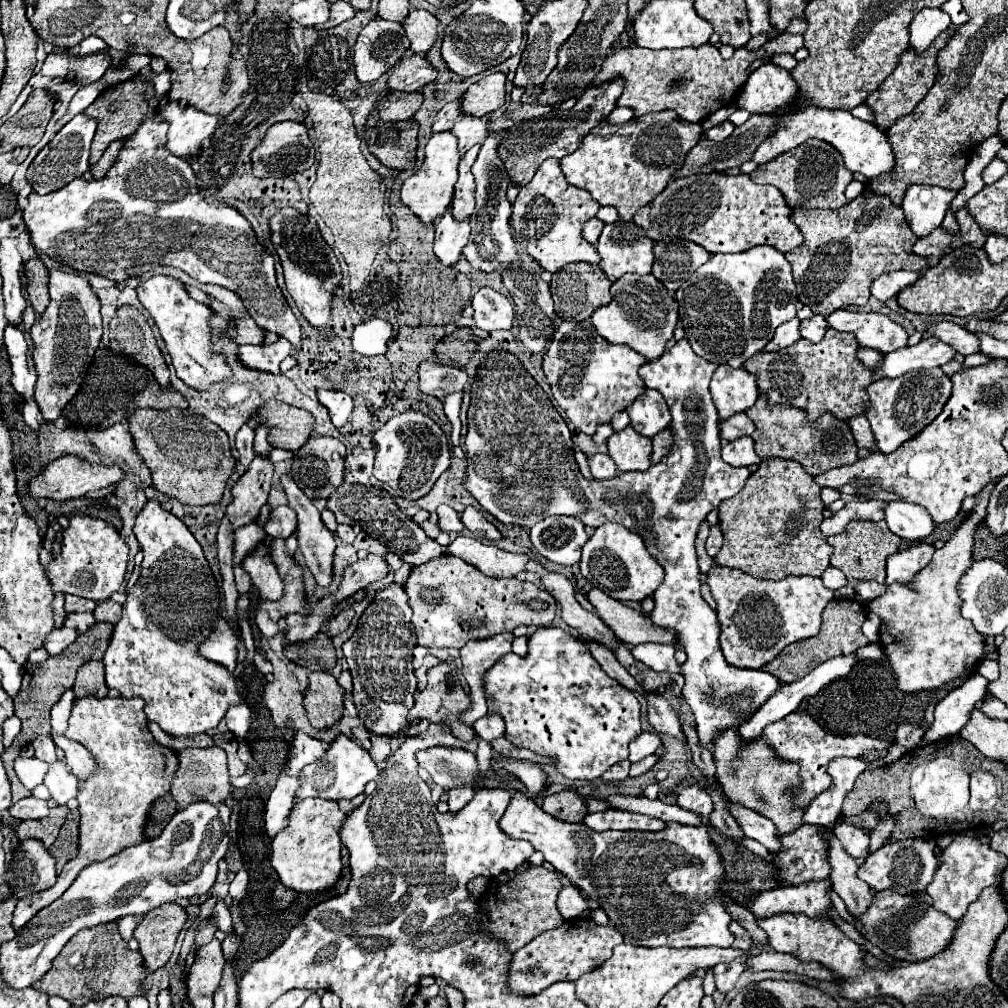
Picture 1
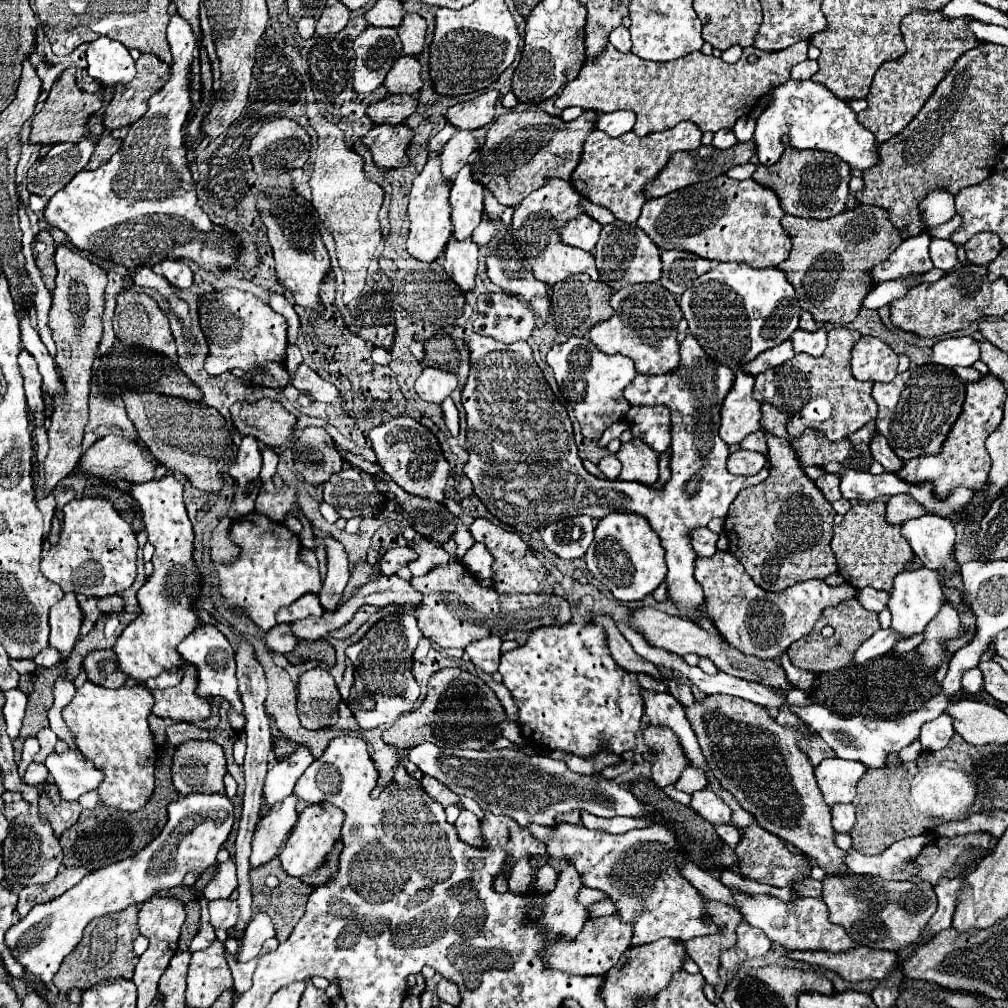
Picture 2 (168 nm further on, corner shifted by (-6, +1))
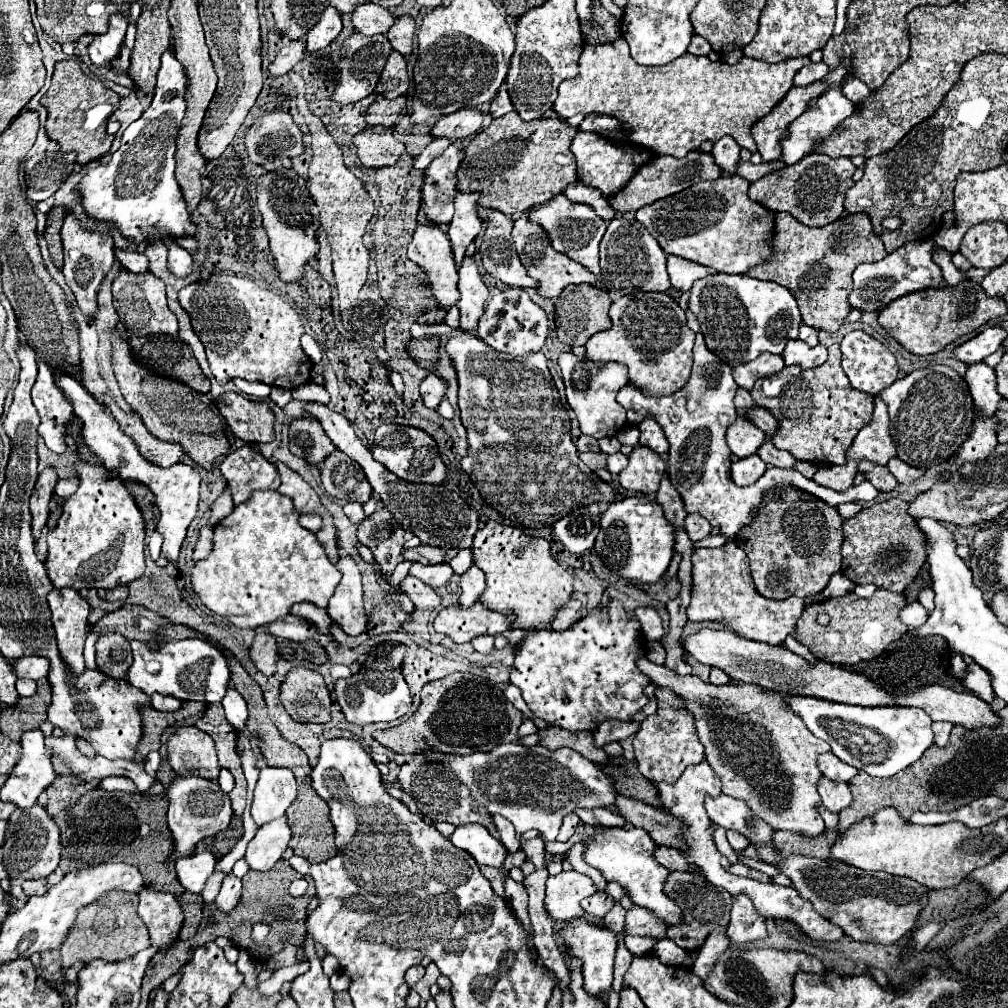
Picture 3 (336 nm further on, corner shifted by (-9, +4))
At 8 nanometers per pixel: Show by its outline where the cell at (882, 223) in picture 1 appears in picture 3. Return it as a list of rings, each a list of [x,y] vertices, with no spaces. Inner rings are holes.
[[[776,213],[774,225],[772,259],[760,267],[752,267],[748,275],[788,287],[798,301],[806,325],[838,331],[852,311],[848,305],[852,293],[852,271],[860,263],[880,261],[888,255],[882,239],[872,229],[870,217],[866,213],[848,213],[826,227],[808,227],[788,213]]]

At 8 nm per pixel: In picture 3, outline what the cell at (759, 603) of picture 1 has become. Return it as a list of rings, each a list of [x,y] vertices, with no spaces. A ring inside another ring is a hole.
[[[728,541],[724,547],[718,549],[696,549],[692,555],[692,573],[694,573],[694,587],[692,587],[692,601],[688,605],[688,619],[690,621],[718,621],[732,629],[736,635],[762,641],[768,645],[780,645],[788,635],[794,633],[798,619],[802,617],[804,609],[808,607],[808,597],[788,597],[784,601],[764,599],[750,577],[750,561],[746,553],[734,543]]]

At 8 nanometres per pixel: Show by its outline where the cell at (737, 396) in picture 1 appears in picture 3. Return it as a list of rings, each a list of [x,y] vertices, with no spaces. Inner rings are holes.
[[[738,415],[726,431],[726,441],[730,451],[742,459],[756,453],[756,449],[764,441],[764,431],[760,431],[748,417]]]

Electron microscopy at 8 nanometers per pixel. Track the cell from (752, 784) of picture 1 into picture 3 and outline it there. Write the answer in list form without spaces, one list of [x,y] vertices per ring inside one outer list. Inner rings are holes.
[[[644,655],[636,659],[636,665],[644,675],[650,677],[652,683],[656,683],[658,687],[672,689],[684,701],[684,709],[692,713],[696,721],[696,733],[698,733],[700,743],[706,749],[706,761],[722,781],[722,793],[742,799],[774,831],[782,829],[782,831],[792,831],[804,837],[818,837],[826,831],[824,819],[820,817],[820,809],[818,809],[820,807],[818,781],[822,773],[816,765],[816,757],[828,751],[828,743],[812,735],[808,727],[804,725],[804,721],[794,711],[788,711],[784,703],[780,703],[782,695],[770,693],[770,695],[764,695],[764,699],[756,695],[706,695],[706,705],[710,711],[698,711],[698,677],[694,675],[680,677],[678,673],[674,673],[672,669],[664,665],[650,663]]]

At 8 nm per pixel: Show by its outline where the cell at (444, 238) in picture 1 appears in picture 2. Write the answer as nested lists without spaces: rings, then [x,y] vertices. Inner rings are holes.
[[[451,240],[443,256],[443,270],[463,294],[475,290],[477,244],[473,244],[471,240]]]

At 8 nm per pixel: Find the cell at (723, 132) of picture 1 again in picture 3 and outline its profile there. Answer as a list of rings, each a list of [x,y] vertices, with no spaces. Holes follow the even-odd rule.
[[[724,135],[720,141],[714,143],[712,155],[714,161],[726,171],[726,173],[734,173],[736,165],[738,165],[738,153],[740,153],[740,145],[736,143],[734,137]]]

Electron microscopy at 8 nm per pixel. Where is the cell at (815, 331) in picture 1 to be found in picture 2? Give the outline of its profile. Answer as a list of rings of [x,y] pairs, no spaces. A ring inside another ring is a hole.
[[[797,328],[791,334],[791,342],[793,342],[793,350],[795,354],[809,354],[809,356],[821,356],[825,352],[827,346],[827,332],[825,328],[819,328],[817,332],[807,332]]]

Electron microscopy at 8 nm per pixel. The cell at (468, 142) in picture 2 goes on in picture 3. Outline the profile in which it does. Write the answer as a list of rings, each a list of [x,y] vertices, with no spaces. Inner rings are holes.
[[[452,143],[442,155],[438,155],[430,167],[426,169],[424,173],[424,185],[422,185],[422,211],[424,211],[424,217],[428,221],[434,221],[434,223],[440,223],[440,225],[448,225],[452,221],[452,215],[454,215],[454,207],[452,207],[452,201],[454,201],[454,193],[456,193],[456,173],[460,169],[460,163],[464,159],[464,151]]]

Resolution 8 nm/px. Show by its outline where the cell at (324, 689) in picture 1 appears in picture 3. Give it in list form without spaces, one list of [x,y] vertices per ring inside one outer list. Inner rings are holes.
[[[294,667],[280,689],[280,701],[288,715],[300,723],[328,723],[330,721],[330,691],[324,677],[306,667]]]

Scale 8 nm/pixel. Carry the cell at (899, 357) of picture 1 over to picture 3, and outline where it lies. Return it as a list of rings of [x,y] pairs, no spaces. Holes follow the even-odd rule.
[[[988,327],[980,331],[976,337],[968,339],[966,343],[954,347],[954,357],[966,365],[980,363],[982,359],[992,355],[996,349],[1000,349],[1004,339],[1006,339],[1006,333],[1000,327]]]

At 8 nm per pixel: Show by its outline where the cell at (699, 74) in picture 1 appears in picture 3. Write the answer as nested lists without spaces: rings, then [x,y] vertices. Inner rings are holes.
[[[616,39],[604,45],[586,45],[580,55],[580,73],[576,79],[568,79],[558,87],[558,99],[554,101],[554,111],[568,119],[576,113],[606,113],[624,119],[628,127],[632,127],[630,141],[652,149],[656,155],[672,155],[684,157],[688,151],[694,151],[704,141],[718,141],[722,135],[732,135],[740,147],[756,151],[756,143],[750,135],[750,127],[768,115],[768,111],[788,93],[792,87],[794,73],[808,65],[808,57],[792,57],[780,63],[766,63],[752,57],[742,57],[740,63],[728,65],[724,61],[710,61],[704,55],[684,53],[672,63],[660,67],[644,67],[638,65],[628,51],[626,39]]]

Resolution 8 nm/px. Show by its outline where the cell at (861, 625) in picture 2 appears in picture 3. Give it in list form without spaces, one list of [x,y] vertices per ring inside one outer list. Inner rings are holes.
[[[878,589],[870,599],[860,599],[854,593],[846,593],[842,597],[826,599],[822,603],[810,605],[794,631],[794,637],[810,649],[810,653],[826,663],[834,665],[856,665],[860,661],[868,661],[878,657],[892,641],[900,639],[906,631],[906,625],[898,621],[898,609],[906,603],[902,593],[892,593],[886,589]],[[820,613],[830,615],[830,623],[826,627],[818,625],[816,617]]]

